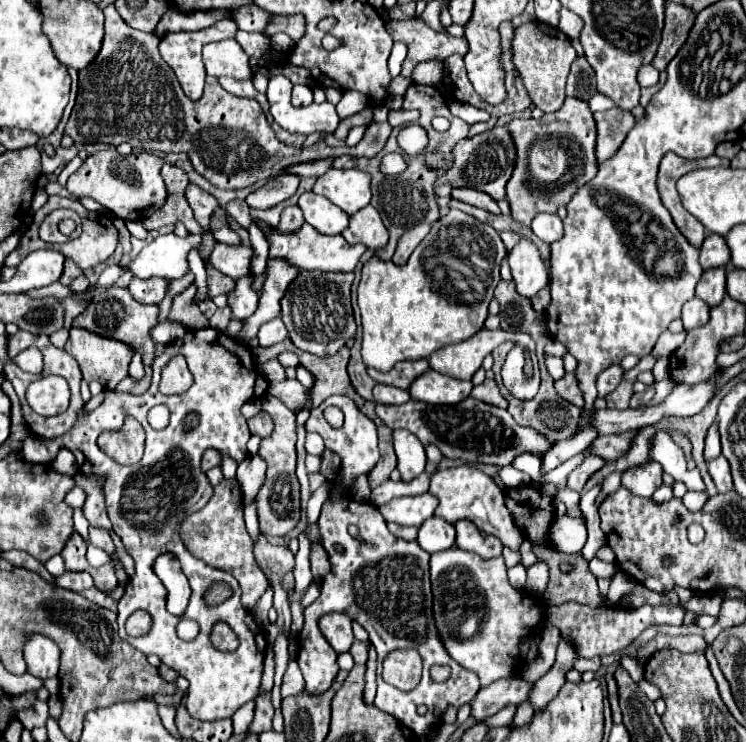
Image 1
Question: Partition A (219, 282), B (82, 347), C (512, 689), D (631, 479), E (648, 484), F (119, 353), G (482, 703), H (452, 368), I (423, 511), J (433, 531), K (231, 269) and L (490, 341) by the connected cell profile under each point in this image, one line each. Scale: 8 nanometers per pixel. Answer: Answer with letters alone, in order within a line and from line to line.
A
B F
C G
D E
H L
I
J
K

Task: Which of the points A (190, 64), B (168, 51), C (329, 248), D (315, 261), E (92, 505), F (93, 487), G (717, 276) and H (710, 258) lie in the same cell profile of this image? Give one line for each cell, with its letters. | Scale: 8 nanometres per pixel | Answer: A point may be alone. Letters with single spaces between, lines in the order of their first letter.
A B
C D
E F
G
H

